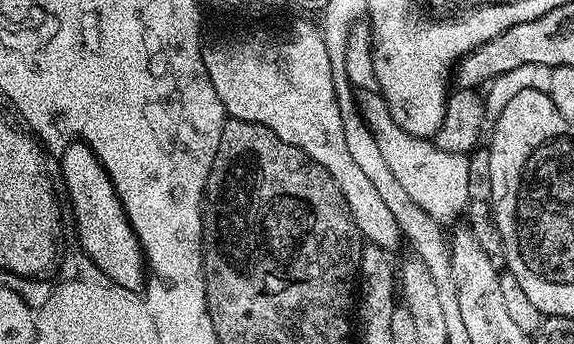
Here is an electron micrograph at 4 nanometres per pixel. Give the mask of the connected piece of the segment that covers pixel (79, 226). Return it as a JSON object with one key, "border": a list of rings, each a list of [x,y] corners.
{"border":[[[69,138],[55,154],[47,154],[47,172],[61,174],[61,186],[69,198],[69,208],[76,209],[75,226],[79,243],[86,255],[91,257],[101,274],[127,291],[138,293],[147,277],[146,257],[133,232],[127,214],[115,195],[113,184],[97,156],[87,149],[79,138]]]}

